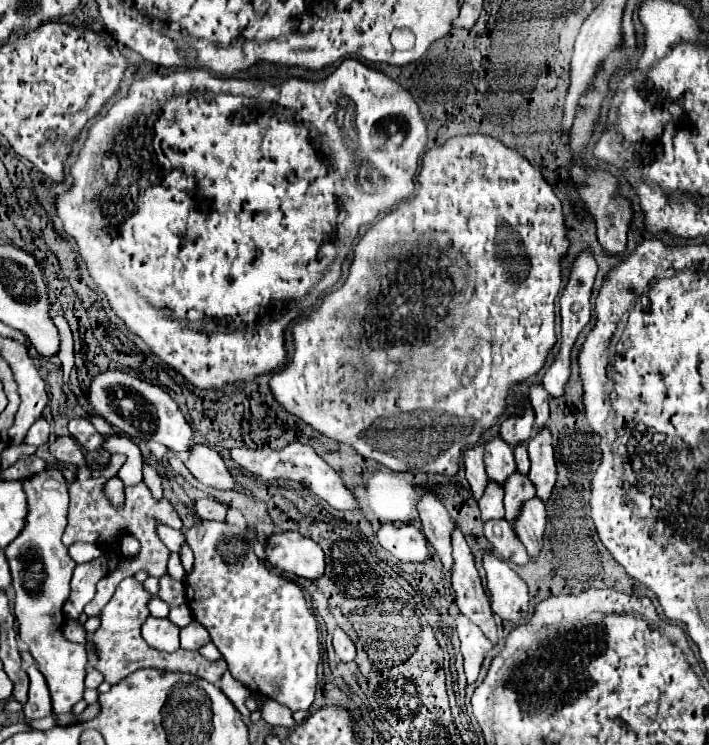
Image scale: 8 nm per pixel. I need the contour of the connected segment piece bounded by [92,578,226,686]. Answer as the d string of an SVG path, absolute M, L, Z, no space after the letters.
M126 578L120 582L112 600L104 606L104 610L100 614L100 620L102 620L100 628L92 636L92 640L98 646L96 670L100 670L104 674L104 680L110 684L118 684L122 678L126 678L128 674L132 674L140 668L156 668L156 670L168 670L168 672L190 672L190 674L196 674L218 686L220 678L226 670L224 660L210 662L210 660L202 658L200 652L190 652L190 650L178 650L174 654L168 654L168 652L154 650L144 642L144 638L140 636L140 628L142 628L144 620L148 618L150 598L152 598L152 594L148 594L144 584L138 582L136 578Z

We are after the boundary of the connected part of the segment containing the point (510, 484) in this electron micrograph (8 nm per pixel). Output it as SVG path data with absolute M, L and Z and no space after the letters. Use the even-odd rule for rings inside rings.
M514 472L506 484L504 484L504 508L506 508L506 520L514 530L514 522L516 516L520 514L520 504L524 504L524 500L530 500L534 496L534 486L530 482L528 476L522 476L520 472Z

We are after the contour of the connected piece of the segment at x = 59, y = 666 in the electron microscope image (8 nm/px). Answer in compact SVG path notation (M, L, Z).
M44 470L42 474L24 480L22 486L28 496L30 512L20 536L4 550L16 592L14 614L20 624L18 636L24 644L28 644L30 654L46 678L52 698L52 714L56 714L56 726L68 726L78 722L72 714L72 706L83 699L88 662L85 645L66 642L62 636L62 606L70 596L70 578L76 566L62 544L68 512L68 482L58 470Z

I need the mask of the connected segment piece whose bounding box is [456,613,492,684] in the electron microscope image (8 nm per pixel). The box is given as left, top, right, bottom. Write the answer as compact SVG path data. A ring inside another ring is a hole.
M459 613L456 617L456 632L460 640L460 651L464 659L464 671L468 684L474 684L480 674L486 652L492 648L482 630Z

